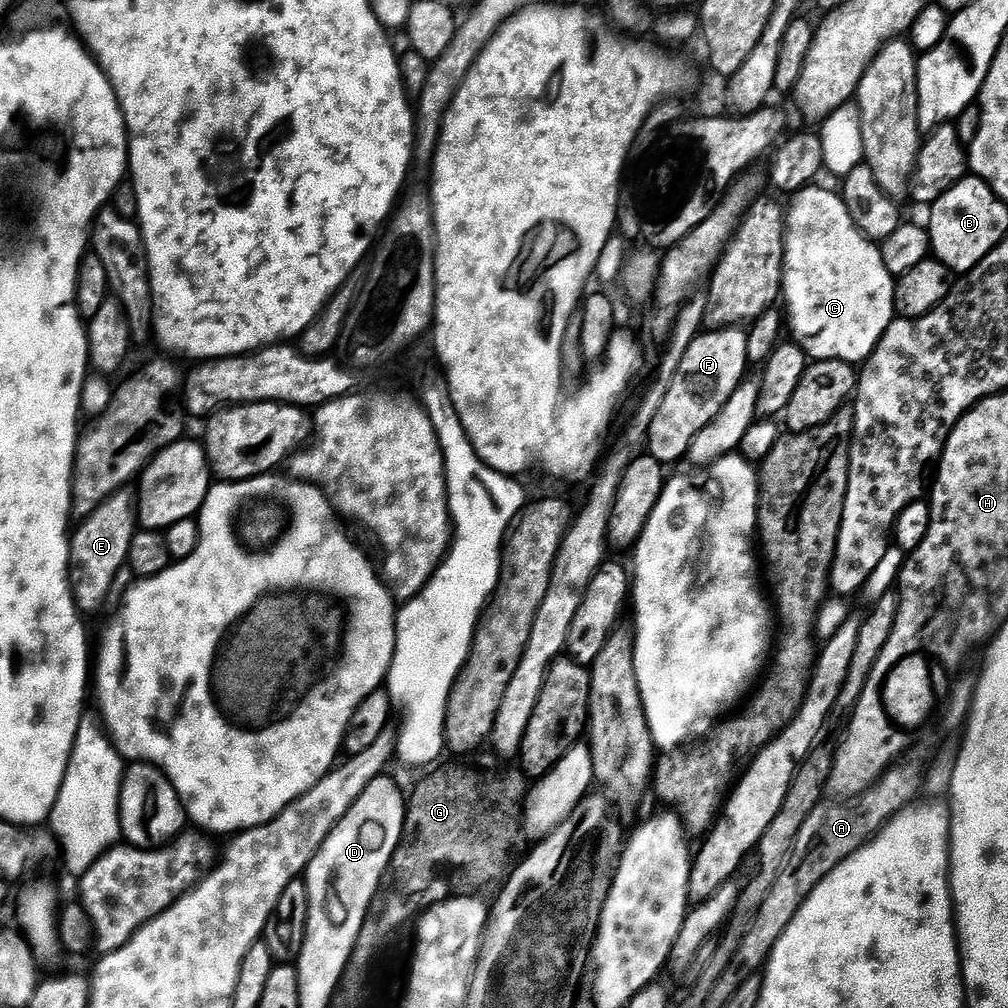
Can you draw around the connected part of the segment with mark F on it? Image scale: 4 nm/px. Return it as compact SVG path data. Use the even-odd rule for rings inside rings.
M740 326L704 330L694 338L690 350L686 350L682 366L678 366L678 374L666 392L657 417L650 424L647 455L665 466L687 457L696 435L706 430L714 418L718 418L730 394L734 394L734 390L745 380L747 372L744 371L750 368L746 354L747 341L748 333Z

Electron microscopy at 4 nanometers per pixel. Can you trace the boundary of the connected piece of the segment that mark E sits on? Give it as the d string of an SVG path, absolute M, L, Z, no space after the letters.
M125 486L106 498L98 507L79 521L80 529L71 533L70 579L72 596L81 613L96 612L108 600L120 571L125 571L130 554L130 542L138 531L138 496Z

